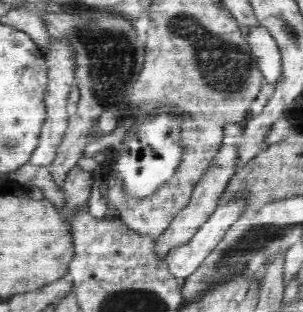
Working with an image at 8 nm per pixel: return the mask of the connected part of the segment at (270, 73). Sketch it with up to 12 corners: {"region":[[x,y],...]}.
{"region":[[264,26],[250,27],[246,41],[263,79],[282,79],[282,56]]}

